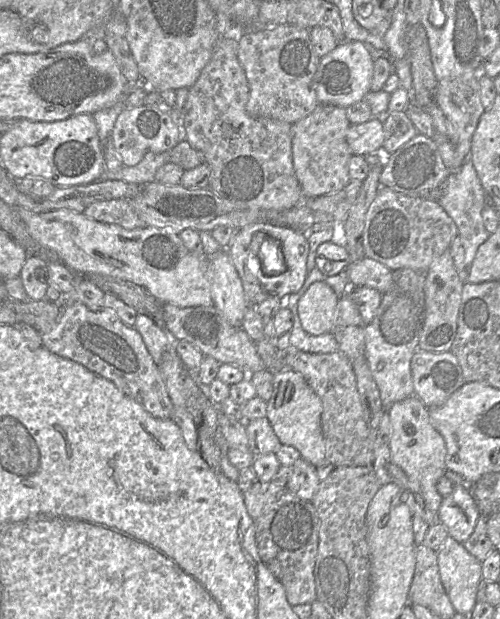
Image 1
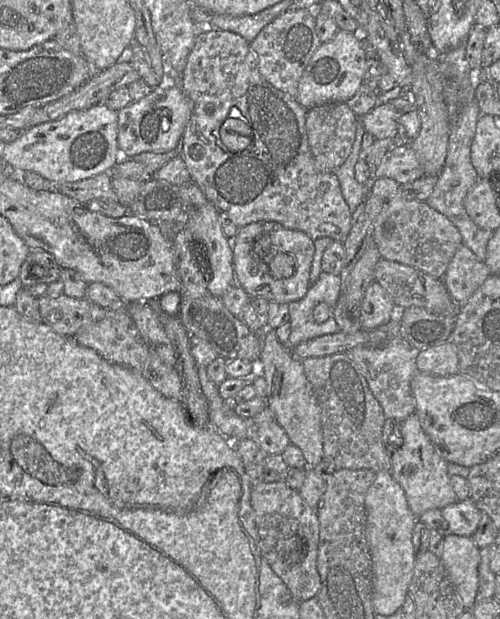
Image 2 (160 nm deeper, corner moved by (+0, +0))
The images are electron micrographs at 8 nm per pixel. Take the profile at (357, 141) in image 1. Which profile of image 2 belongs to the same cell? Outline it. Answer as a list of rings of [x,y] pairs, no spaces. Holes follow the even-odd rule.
[[[378,103],[369,113],[358,117],[358,122],[375,139],[394,138],[398,130],[398,113],[389,103]]]

